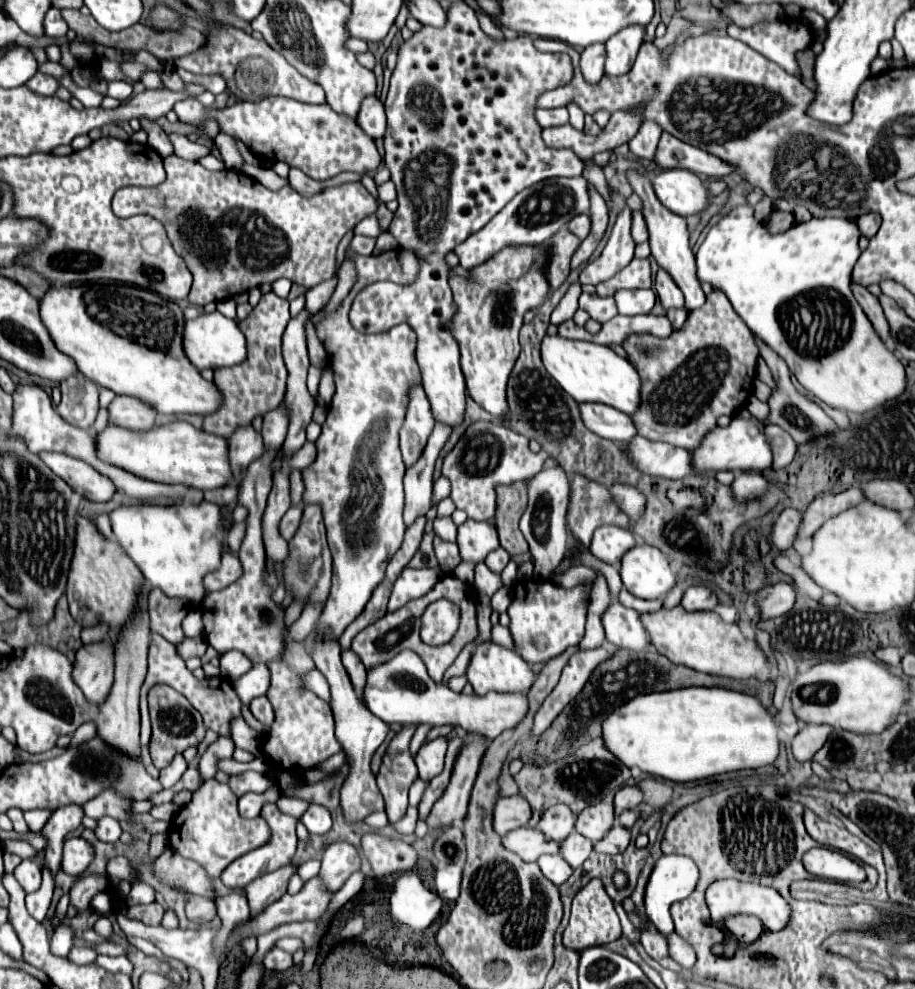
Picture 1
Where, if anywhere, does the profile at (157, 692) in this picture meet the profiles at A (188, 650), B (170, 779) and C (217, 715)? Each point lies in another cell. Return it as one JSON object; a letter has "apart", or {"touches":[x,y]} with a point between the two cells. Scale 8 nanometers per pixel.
{"A":"apart","B":{"touches":[171,761]},"C":{"touches":[185,697]}}

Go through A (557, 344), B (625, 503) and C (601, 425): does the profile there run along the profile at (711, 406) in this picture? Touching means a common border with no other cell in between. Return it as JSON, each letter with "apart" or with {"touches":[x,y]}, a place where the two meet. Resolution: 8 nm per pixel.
{"A":{"touches":[639,386]},"B":"apart","C":{"touches":[633,423]}}

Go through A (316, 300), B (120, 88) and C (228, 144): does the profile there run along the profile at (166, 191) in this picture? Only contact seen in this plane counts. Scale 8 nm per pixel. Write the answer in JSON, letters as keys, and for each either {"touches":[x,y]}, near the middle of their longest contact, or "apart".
{"A":{"touches":[322,281]},"B":"apart","C":{"touches":[233,169]}}

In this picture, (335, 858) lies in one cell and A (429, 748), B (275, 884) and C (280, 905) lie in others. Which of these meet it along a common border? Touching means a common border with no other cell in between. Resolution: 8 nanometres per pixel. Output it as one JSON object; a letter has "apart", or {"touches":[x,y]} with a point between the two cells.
{"A":"apart","B":"apart","C":{"touches":[324,885]}}

